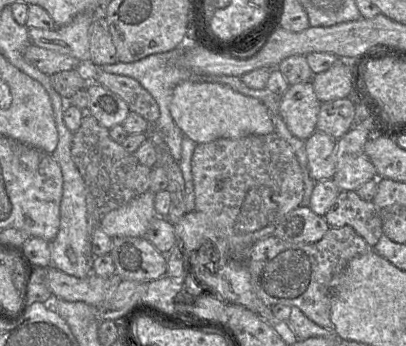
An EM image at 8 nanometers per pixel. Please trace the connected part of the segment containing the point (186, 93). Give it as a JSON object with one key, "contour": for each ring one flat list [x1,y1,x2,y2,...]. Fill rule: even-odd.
{"contour":[[183,81,173,89,169,110,175,125,196,144,274,132,267,107,260,100,236,92,226,84]]}

